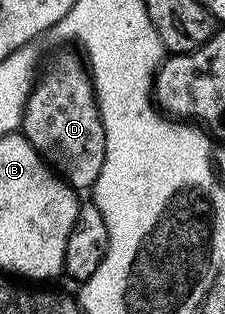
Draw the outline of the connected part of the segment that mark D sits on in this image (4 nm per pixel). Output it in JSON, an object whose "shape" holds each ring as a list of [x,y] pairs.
{"shape":[[[58,54],[46,66],[46,71],[37,75],[30,88],[30,95],[22,113],[20,132],[36,148],[38,155],[46,161],[61,177],[65,178],[75,191],[89,191],[100,176],[106,159],[106,137],[104,124],[98,111],[98,99],[94,96],[94,81],[90,78],[87,63],[74,54]]]}

